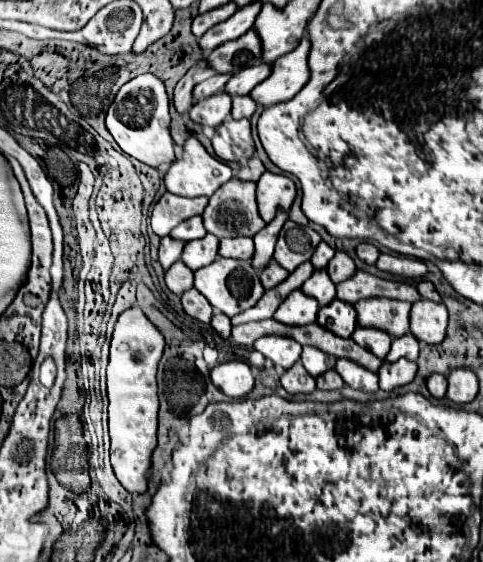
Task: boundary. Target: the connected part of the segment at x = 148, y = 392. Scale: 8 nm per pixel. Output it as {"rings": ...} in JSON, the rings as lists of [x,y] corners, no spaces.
{"rings":[[[141,307],[125,309],[113,331],[109,367],[107,367],[107,395],[109,395],[109,435],[111,435],[111,465],[117,481],[129,493],[147,491],[147,471],[151,453],[157,447],[157,367],[163,357],[165,337],[153,327]]]}

